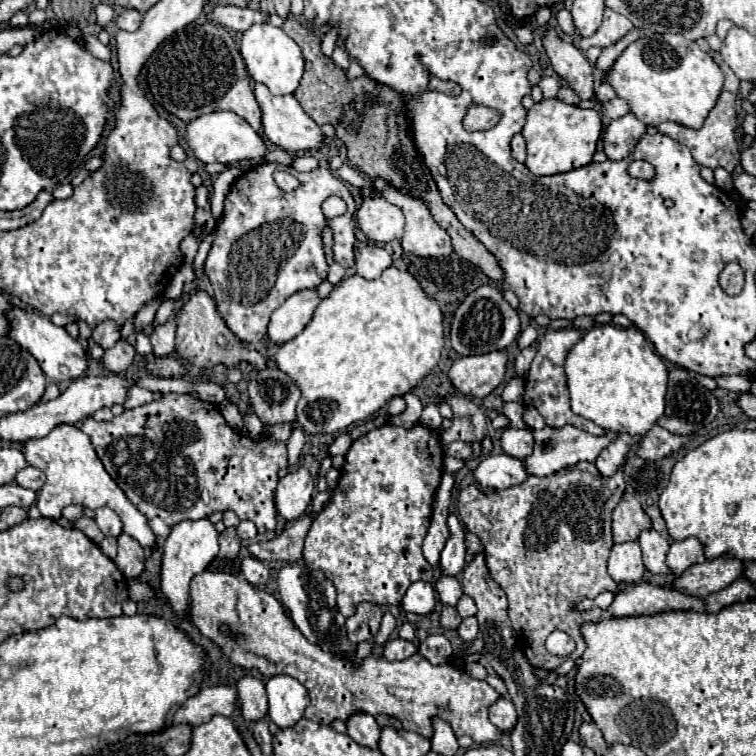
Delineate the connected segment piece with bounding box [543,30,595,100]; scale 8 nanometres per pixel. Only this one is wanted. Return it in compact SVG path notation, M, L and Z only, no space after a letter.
M549 30L543 38L545 50L551 58L551 64L555 72L567 82L567 86L581 98L581 100L593 100L593 66L587 62L585 54L577 50L571 42L563 42L555 36L553 30Z

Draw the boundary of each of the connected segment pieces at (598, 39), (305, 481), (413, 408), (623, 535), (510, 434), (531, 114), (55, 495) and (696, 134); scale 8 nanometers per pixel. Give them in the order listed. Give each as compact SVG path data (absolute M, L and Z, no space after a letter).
M605 10L605 18L603 18L603 24L601 28L591 36L591 38L583 38L579 42L579 48L583 52L587 52L591 46L599 46L599 48L607 48L607 46L613 46L615 42L619 42L625 34L629 34L635 26L623 16L623 14L617 14L613 10Z
M303 466L293 468L285 478L279 480L275 488L277 514L283 516L287 522L301 518L311 502L313 488L315 488L315 482L309 470Z
M413 392L405 394L403 398L405 398L405 402L407 402L405 412L403 412L403 414L399 414L399 416L391 416L391 418L389 418L389 422L391 422L391 424L395 424L395 426L405 426L405 428L409 428L409 426L413 426L413 424L417 424L417 422L419 422L419 416L421 416L423 404L421 404L419 396L415 396Z
M625 494L613 510L613 542L637 540L641 532L651 528L649 516L643 512L635 496Z
M505 428L503 436L501 436L501 446L503 446L505 454L523 460L533 452L533 436L529 430Z
M555 98L541 100L527 112L527 122L521 132L527 142L525 166L535 176L551 176L587 166L597 150L601 130L603 124L601 114L597 110L583 110L579 106L569 106Z
M63 424L51 430L51 434L45 438L25 442L25 458L31 466L43 470L43 474L47 476L45 486L37 492L37 508L41 516L57 520L61 516L61 508L67 504L83 504L91 510L95 510L95 504L105 504L119 514L125 534L135 538L147 552L157 550L157 536L151 530L149 520L131 504L131 500L117 486L117 482L107 474L87 434L83 434L77 426Z
M721 92L715 108L709 112L705 124L699 128L699 130L691 130L691 128L685 128L685 126L679 126L675 122L663 122L657 126L657 130L669 138L673 138L675 142L681 142L683 146L687 146L693 154L693 158L701 164L701 166L707 166L711 170L715 168L725 168L729 172L733 172L737 160L739 160L739 146L735 142L735 126L737 122L737 112L735 112L735 102L737 102L737 96L731 94L731 92Z

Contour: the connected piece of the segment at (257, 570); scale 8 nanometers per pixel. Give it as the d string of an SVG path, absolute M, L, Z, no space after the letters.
M251 556L243 558L243 562L241 562L241 572L243 572L245 580L247 580L249 584L253 584L253 586L265 586L265 584L269 582L269 570L267 570L267 568L263 566L263 562L257 560L257 558L251 558Z

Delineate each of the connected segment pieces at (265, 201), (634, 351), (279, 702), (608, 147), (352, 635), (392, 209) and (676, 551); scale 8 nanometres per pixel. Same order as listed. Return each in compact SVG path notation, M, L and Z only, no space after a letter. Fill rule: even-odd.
M263 162L249 172L245 172L241 178L235 180L235 186L225 196L225 208L221 222L217 224L215 238L209 250L209 256L205 260L205 274L211 280L215 302L221 318L227 322L229 330L241 338L243 342L257 342L265 336L269 318L275 308L279 308L291 294L299 292L301 288L317 288L327 278L327 258L325 258L325 246L323 246L323 228L329 226L333 232L333 258L343 268L353 266L353 246L355 246L355 232L353 232L353 214L357 210L353 196L349 192L349 186L333 176L327 168L315 168L309 174L301 174L291 170L291 174L301 182L301 186L293 192L283 192L275 180L275 170L287 170L283 164L271 164ZM329 196L339 196L347 204L347 212L343 216L325 218L321 212L321 204Z
M613 324L593 326L583 334L583 338L571 348L565 360L567 388L571 392L571 408L575 414L595 422L597 426L611 432L627 432L631 436L643 436L657 422L665 410L665 390L667 390L667 368L663 360L655 354L651 342L635 328L619 328Z
M275 676L267 680L265 688L269 698L269 718L279 728L295 726L309 706L305 686L291 676Z
M633 112L613 120L603 138L603 150L607 158L611 160L625 158L643 134L645 134L645 124Z
M361 602L357 606L357 612L347 618L347 638L353 642L353 644L359 644L359 642L365 642L365 640L371 640L377 630L379 630L379 624L381 624L381 618L383 618L383 610L371 602Z
M383 198L363 202L355 216L359 230L377 244L399 240L403 236L405 230L403 212L397 206L385 202Z
M687 538L681 542L673 542L669 552L667 552L667 566L675 572L675 574L683 574L687 568L691 568L693 564L703 562L703 546L697 538Z

